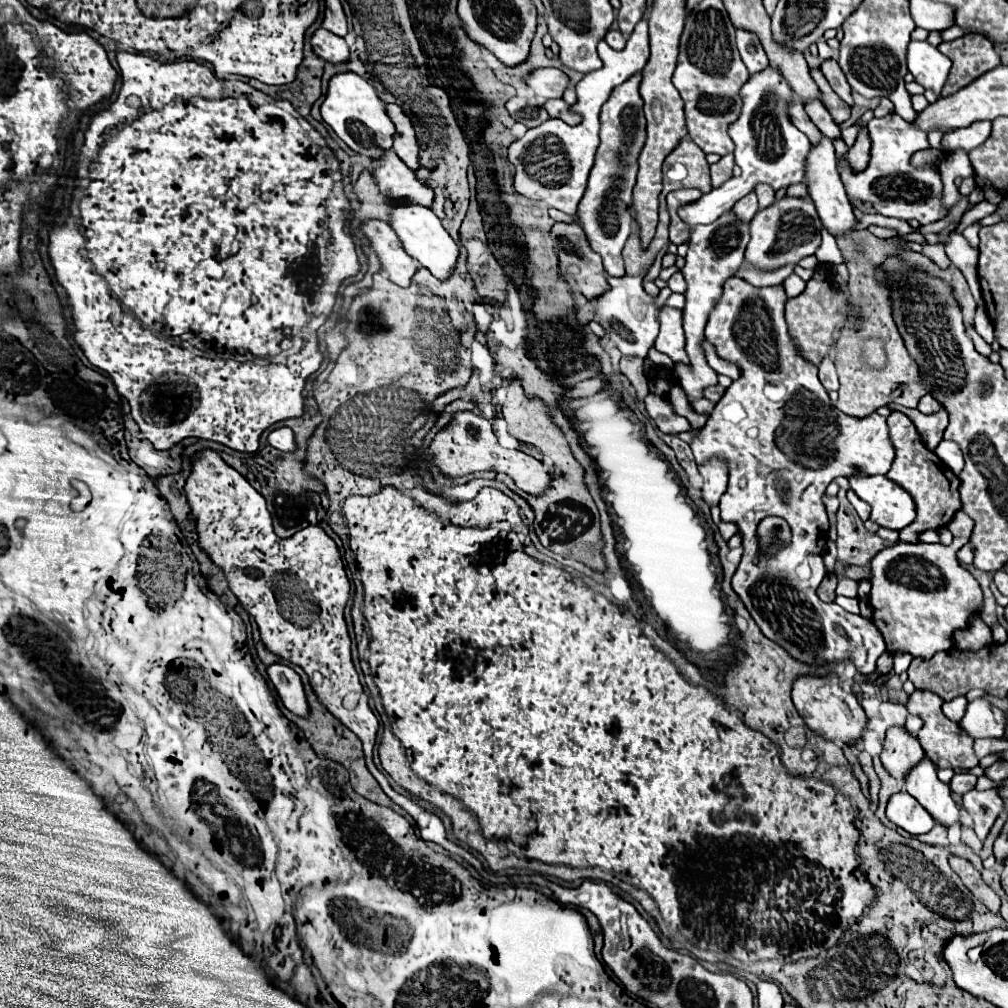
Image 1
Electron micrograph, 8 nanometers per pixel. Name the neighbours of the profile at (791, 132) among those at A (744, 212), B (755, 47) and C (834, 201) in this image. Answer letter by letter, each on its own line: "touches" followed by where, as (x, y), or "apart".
A: touches (740, 198)
B: touches (760, 69)
C: touches (805, 163)

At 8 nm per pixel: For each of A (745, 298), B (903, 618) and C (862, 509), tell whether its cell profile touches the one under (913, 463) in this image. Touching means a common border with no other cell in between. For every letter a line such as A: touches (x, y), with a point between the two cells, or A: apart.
A: touches (892, 446)
B: touches (908, 542)
C: apart

